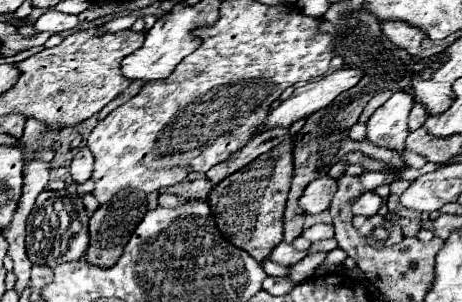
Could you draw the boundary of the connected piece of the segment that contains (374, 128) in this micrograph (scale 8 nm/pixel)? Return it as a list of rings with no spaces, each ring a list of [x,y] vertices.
[[[394,92],[366,122],[366,140],[398,152],[410,168],[422,168],[426,164],[424,157],[408,152],[404,144],[408,136],[408,114],[412,106],[412,94],[408,96],[406,92]]]

